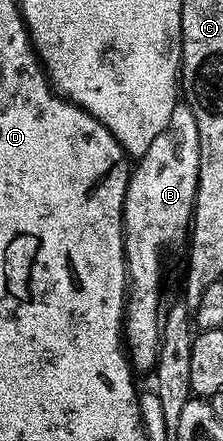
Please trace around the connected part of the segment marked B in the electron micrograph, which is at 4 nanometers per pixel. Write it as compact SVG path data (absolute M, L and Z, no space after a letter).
M177 102L169 114L169 126L153 138L145 155L132 167L123 203L123 245L127 250L127 306L125 309L125 348L136 369L150 373L155 367L161 335L159 283L163 280L163 251L182 245L189 236L191 215L195 209L197 178L201 166L201 138L197 134L197 118L185 102Z

